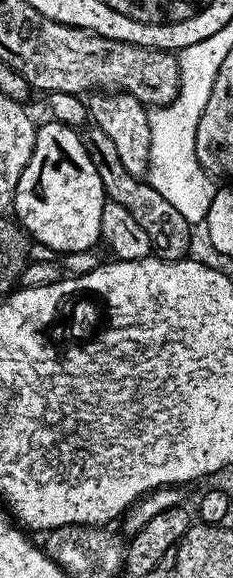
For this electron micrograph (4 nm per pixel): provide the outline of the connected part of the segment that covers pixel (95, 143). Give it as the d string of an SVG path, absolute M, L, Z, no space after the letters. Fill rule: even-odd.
M93 126L87 128L87 132L81 133L81 138L92 158L92 166L96 166L96 174L100 174L102 189L106 191L107 197L120 202L120 206L124 206L128 214L132 214L132 218L140 222L144 234L148 234L148 242L157 259L183 259L190 252L192 239L192 225L186 221L184 214L180 214L180 210L176 210L176 206L172 206L172 202L168 202L168 198L164 198L164 194L156 191L145 179L128 174L128 170L124 170L114 143L109 140L108 134L104 134L104 130Z

